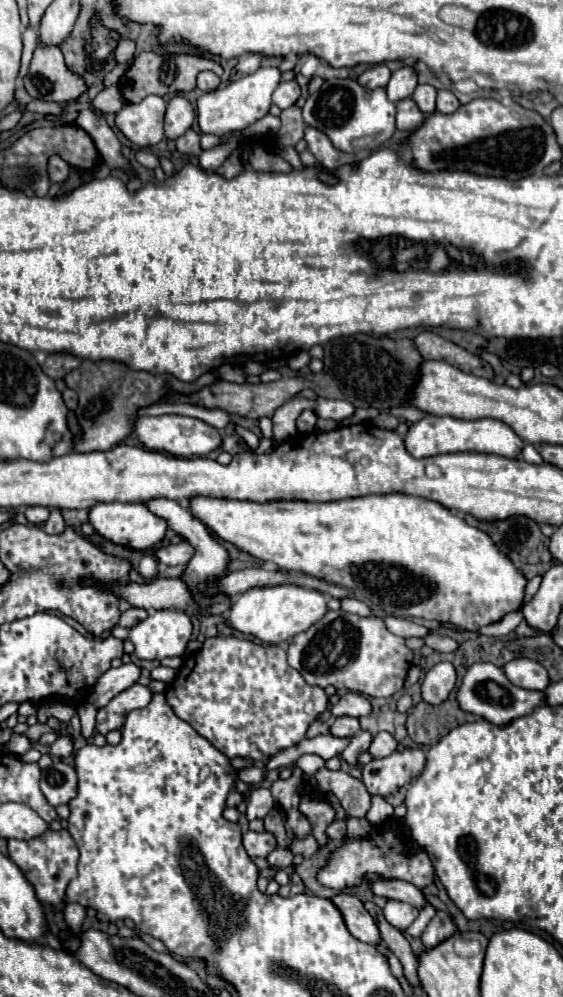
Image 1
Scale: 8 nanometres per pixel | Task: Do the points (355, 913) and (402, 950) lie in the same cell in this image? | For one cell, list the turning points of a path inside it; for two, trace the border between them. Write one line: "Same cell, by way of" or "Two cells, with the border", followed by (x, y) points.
Two cells, with the border (364, 903), (365, 908), (368, 910), (368, 913), (372, 915), (374, 921), (376, 922), (376, 925), (378, 926), (380, 935), (382, 936), (383, 943)

